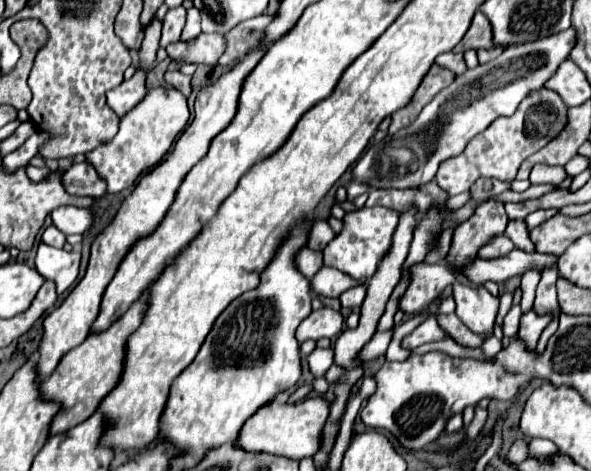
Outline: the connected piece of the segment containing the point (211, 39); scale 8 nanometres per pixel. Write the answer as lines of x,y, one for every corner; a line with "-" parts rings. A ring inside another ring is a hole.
201,33
193,41
177,41
167,47
167,53
177,63
203,63
217,65
219,57
227,49
225,35
219,33

